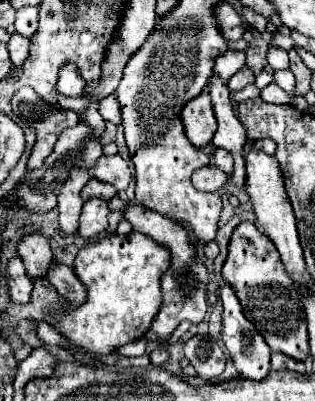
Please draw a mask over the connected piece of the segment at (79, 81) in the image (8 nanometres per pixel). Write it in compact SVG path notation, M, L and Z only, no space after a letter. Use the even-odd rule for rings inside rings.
M65 64L65 68L61 68L61 72L59 72L57 90L65 96L77 98L77 96L83 94L83 86L85 86L85 80L77 72L77 66L75 64Z

